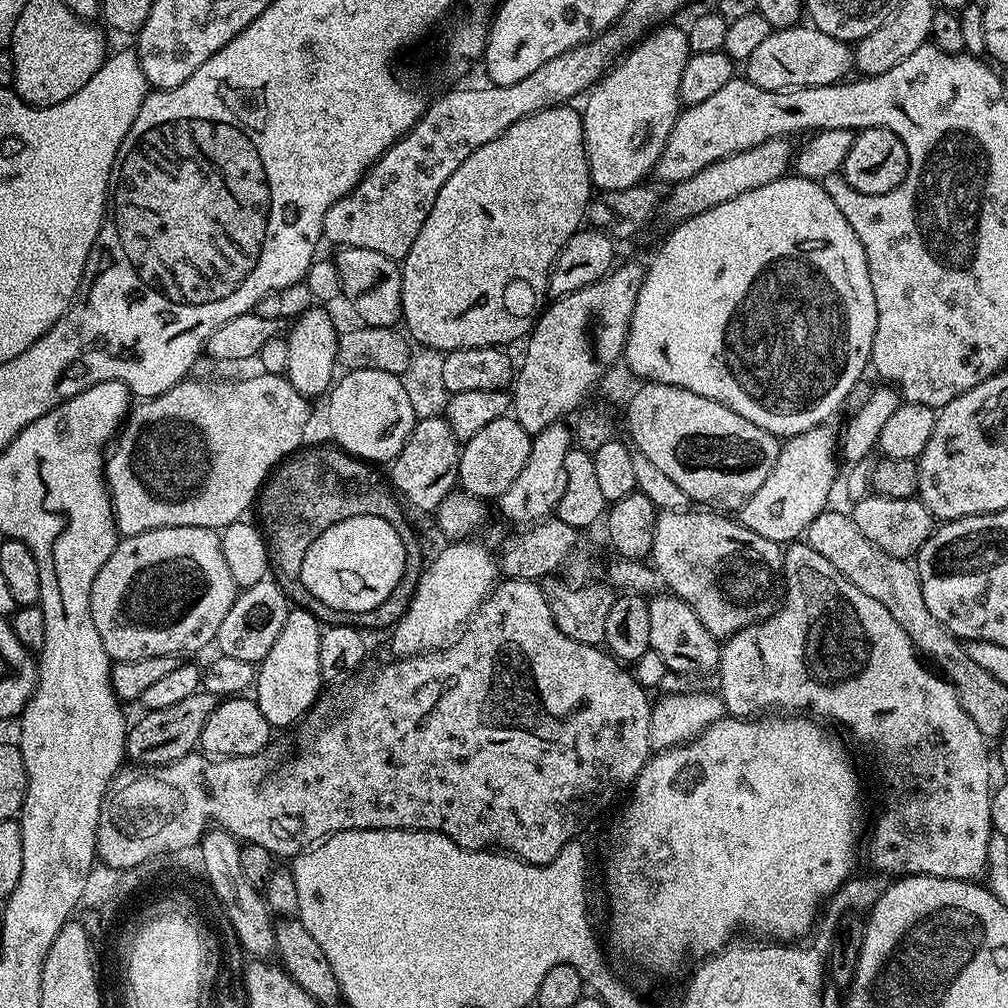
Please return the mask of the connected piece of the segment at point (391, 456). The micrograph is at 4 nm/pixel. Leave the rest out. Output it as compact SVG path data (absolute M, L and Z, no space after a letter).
M357 368L345 371L343 375L333 383L326 396L328 428L332 431L333 438L336 439L333 441L351 456L358 456L364 462L368 460L395 461L406 446L407 439L410 438L418 421L401 377L390 374L386 370L358 370Z

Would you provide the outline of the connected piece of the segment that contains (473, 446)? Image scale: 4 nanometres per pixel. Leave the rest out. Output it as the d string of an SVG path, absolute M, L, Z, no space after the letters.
M505 414L494 418L494 422L486 422L486 426L482 426L474 438L463 441L459 449L459 487L481 502L495 501L506 490L510 490L510 482L522 474L522 466L526 466L526 458L530 458L531 445L532 437L522 430L522 426L511 415Z

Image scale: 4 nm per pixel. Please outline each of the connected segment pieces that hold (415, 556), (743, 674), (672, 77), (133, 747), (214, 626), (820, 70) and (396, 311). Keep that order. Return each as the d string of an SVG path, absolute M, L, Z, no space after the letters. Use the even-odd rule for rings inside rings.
M297 451L284 463L277 464L272 475L268 477L258 497L259 508L258 524L263 531L264 539L268 541L269 565L274 569L275 575L279 577L280 587L283 588L289 601L295 607L305 608L307 612L312 612L321 625L350 624L361 630L391 629L407 614L412 595L420 581L420 573L426 567L424 548L416 536L407 537L408 565L403 578L400 579L400 584L394 588L390 598L386 598L386 602L382 602L382 606L369 612L334 610L330 606L318 602L318 598L314 598L314 594L310 594L310 590L306 590L306 586L302 586L302 582L299 580L302 574L302 558L306 558L306 550L310 546L310 542L314 542L314 538L318 538L318 534L322 534L322 530L336 524L336 512L353 512L356 516L373 516L400 522L404 512L386 485L372 484L360 476L356 479L356 492L352 492L352 484L344 484L344 480L336 480L336 469L332 464L324 464L319 462L316 456L304 456ZM292 492L296 492L296 496L300 496L300 500L296 500L296 504L308 504L308 508L292 508ZM312 504L324 504L324 512L328 512L328 516L320 516L320 512L316 512L316 508L312 508Z
M793 542L783 549L784 554L784 583L782 585L782 603L773 616L761 620L759 624L751 624L727 637L720 646L720 687L718 693L727 708L727 715L732 718L756 718L761 714L779 710L784 714L807 714L821 721L833 720L836 724L848 728L848 732L865 748L872 752L876 759L876 772L880 775L880 784L884 787L884 809L876 816L876 825L872 828L872 837L867 837L868 860L875 871L880 874L903 874L904 876L937 876L943 880L979 881L988 870L988 846L994 834L990 822L990 798L994 781L992 772L988 769L989 741L974 726L970 714L962 710L956 697L956 691L947 680L941 678L935 671L927 672L923 668L921 657L912 647L910 638L898 622L882 606L882 602L874 602L870 594L862 594L854 582L850 582L830 562L818 554L807 542Z
M666 26L649 31L647 35L631 45L623 59L613 64L601 76L600 81L593 84L586 93L586 99L583 101L584 108L582 107L584 149L588 155L592 187L600 192L626 190L630 186L641 183L645 179L644 175L647 172L649 175L655 169L660 155L664 152L666 142L674 130L674 122L680 117L682 105L678 94L678 82L682 82L682 69L686 67L690 55L688 33L683 27L664 27Z
M205 690L195 692L177 705L163 710L145 711L143 717L129 727L126 756L140 766L163 766L173 764L178 758L197 747L206 718L213 713L220 698Z
M198 526L155 528L123 537L117 543L102 570L98 570L98 578L94 578L90 614L113 661L154 658L158 654L175 656L211 645L218 634L218 626L222 626L222 618L226 618L237 595L238 589L234 578L230 578L226 558L222 558L220 537L213 529Z
M797 26L773 30L750 54L746 62L746 78L762 90L787 92L789 88L809 88L839 84L850 72L854 52L845 41L834 38L815 26Z
M362 246L349 248L337 247L334 259L340 278L340 290L343 299L352 303L352 308L361 316L363 323L370 328L396 328L402 320L402 268L397 261L386 254L378 254L378 250L362 250Z

